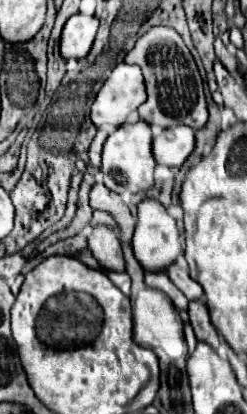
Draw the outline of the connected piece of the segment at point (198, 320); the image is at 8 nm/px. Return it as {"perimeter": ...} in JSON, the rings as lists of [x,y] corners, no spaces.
{"perimeter":[[[192,300],[192,302],[188,304],[188,314],[190,314],[190,324],[192,324],[194,332],[196,332],[196,338],[198,338],[198,340],[202,338],[204,342],[212,344],[214,350],[218,350],[218,346],[220,346],[220,336],[218,336],[214,324],[210,322],[208,308],[206,308],[204,300]]]}

